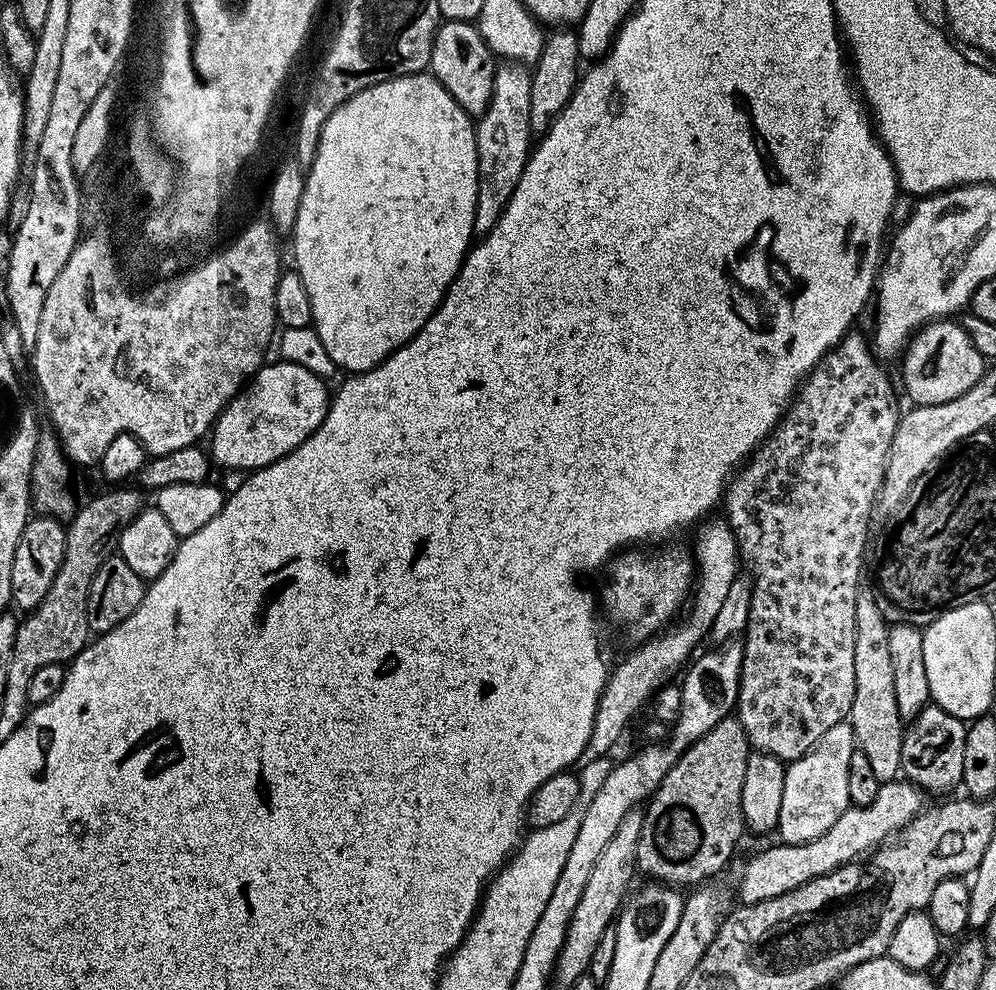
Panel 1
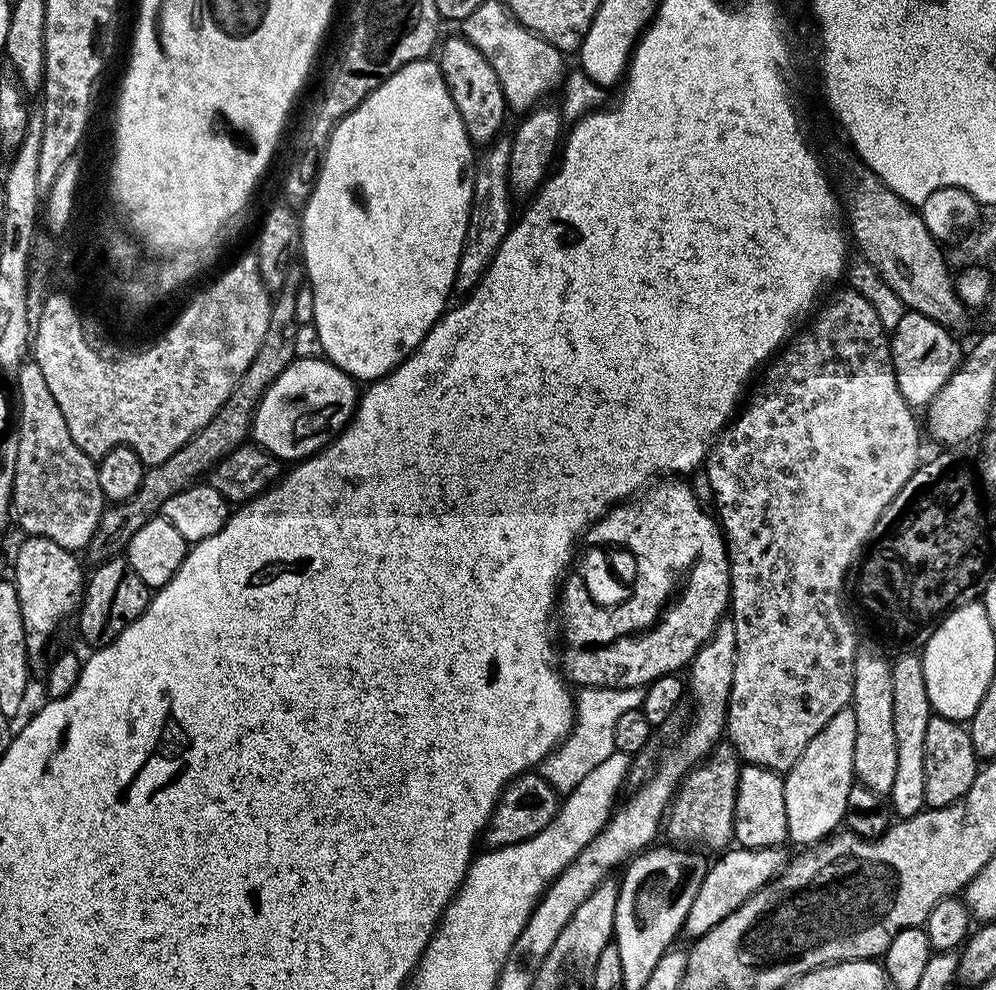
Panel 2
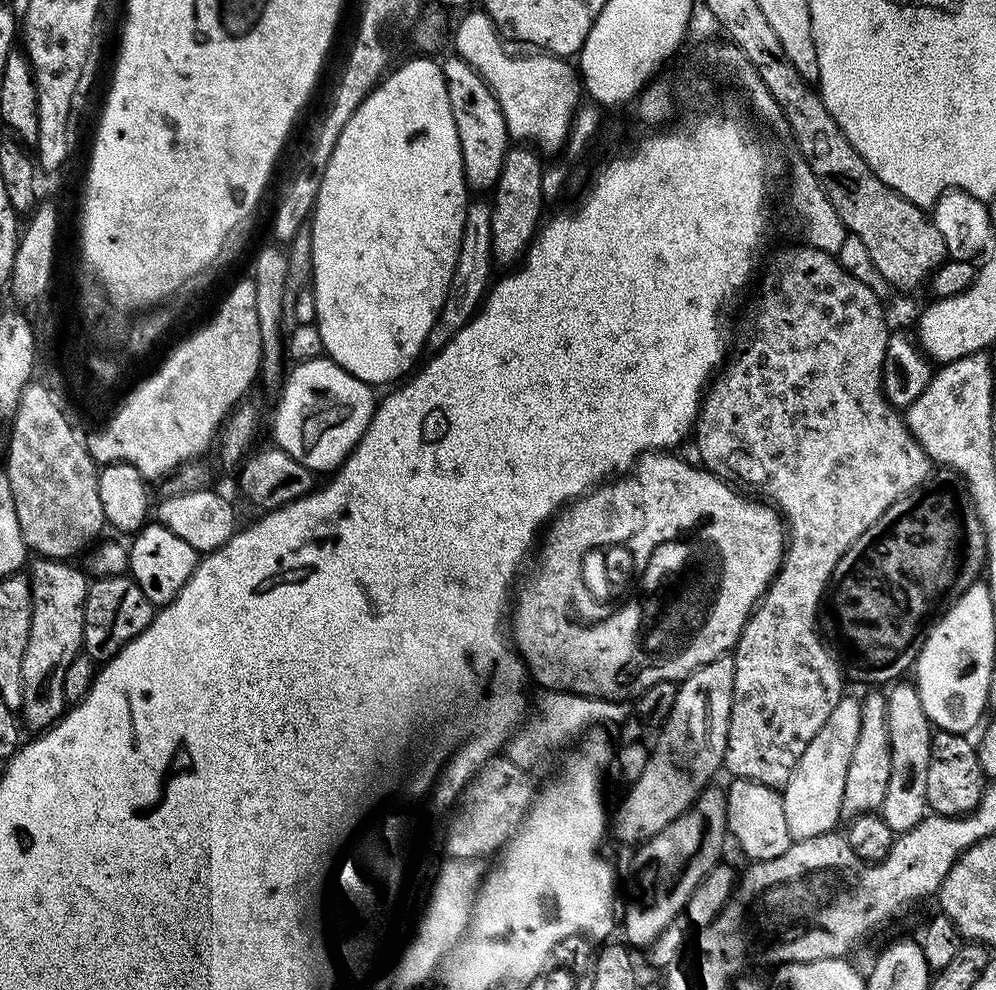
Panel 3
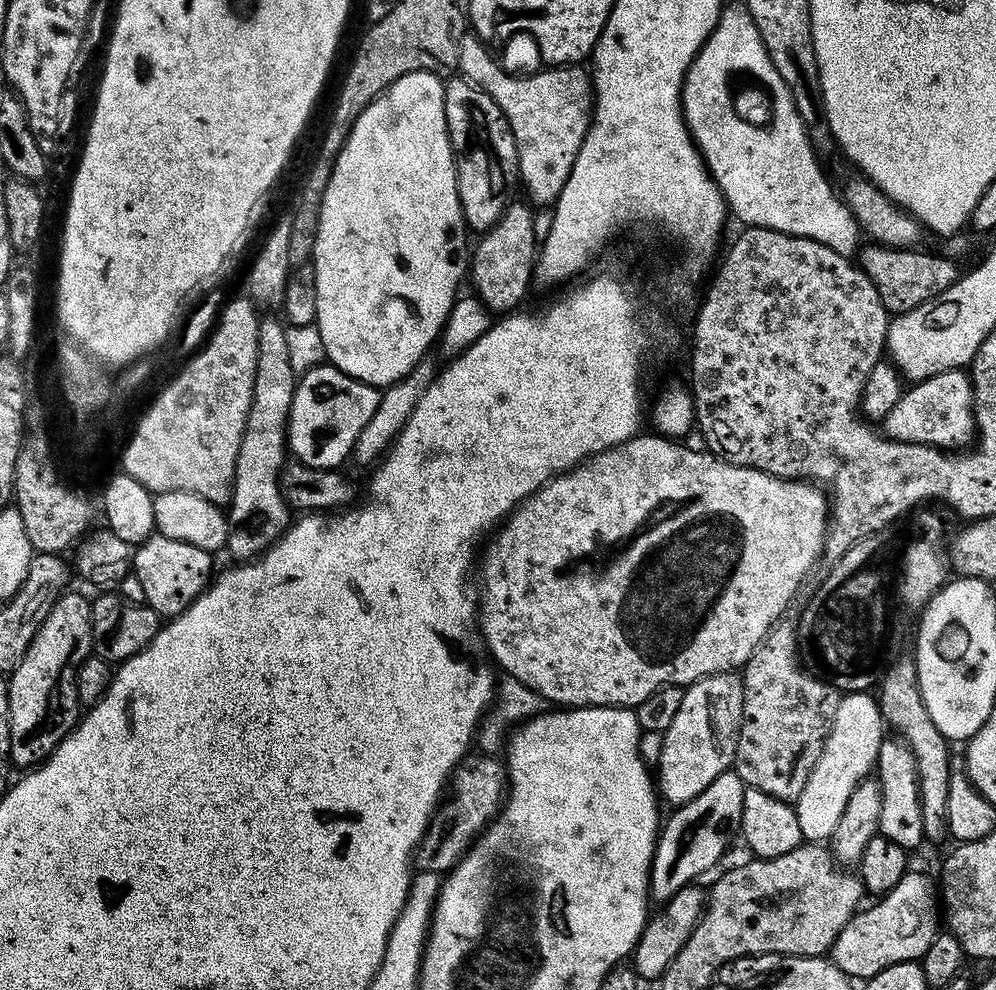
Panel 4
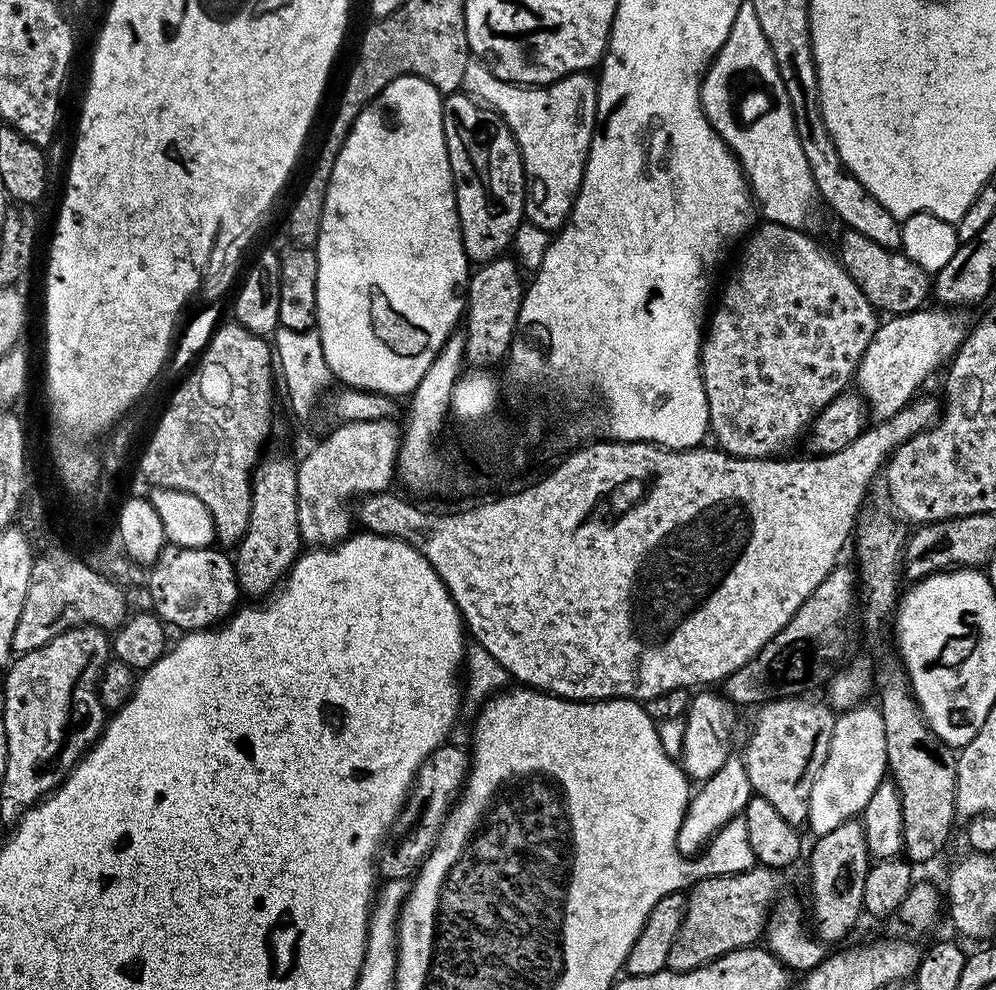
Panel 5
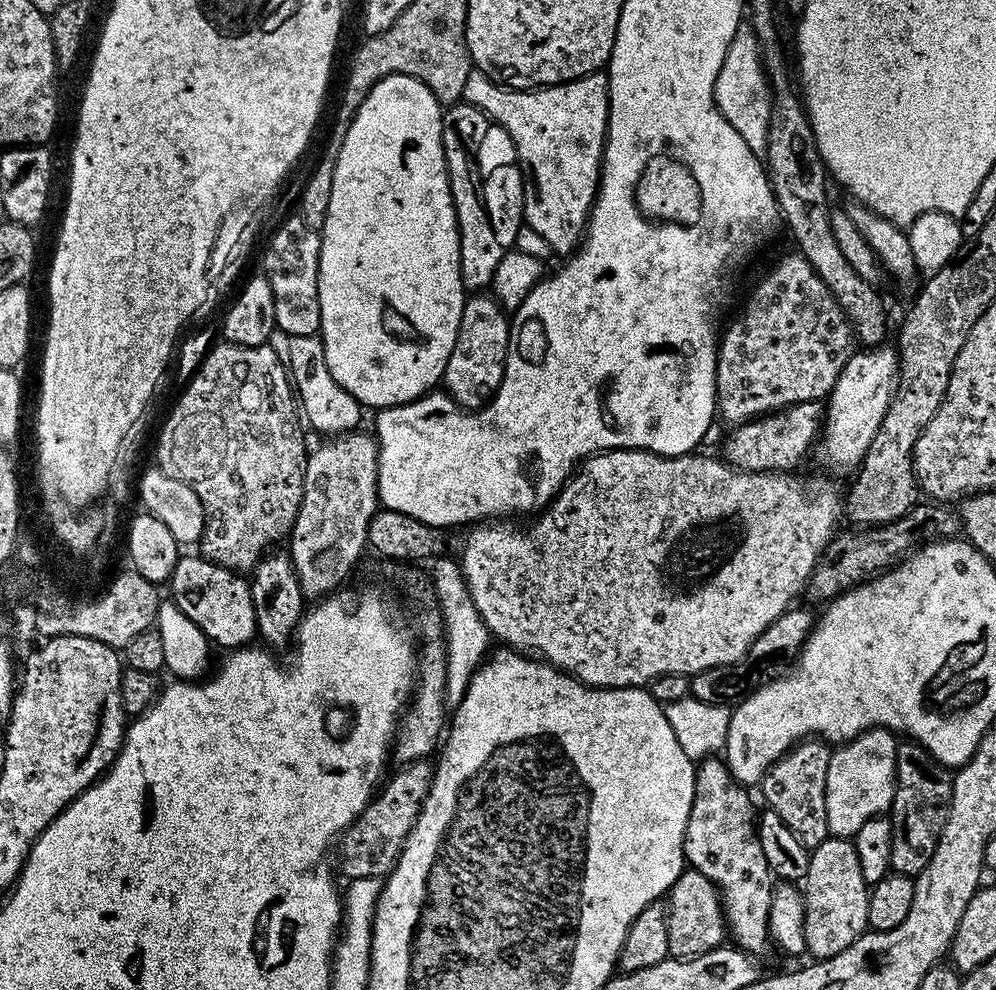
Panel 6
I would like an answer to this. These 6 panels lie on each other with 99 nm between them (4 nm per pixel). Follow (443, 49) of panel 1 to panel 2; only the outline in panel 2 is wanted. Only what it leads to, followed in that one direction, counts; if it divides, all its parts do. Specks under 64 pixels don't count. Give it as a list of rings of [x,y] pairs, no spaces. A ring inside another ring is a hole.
[[[462,34],[447,36],[438,44],[438,63],[446,82],[446,90],[450,90],[450,98],[454,98],[458,118],[462,118],[462,126],[466,126],[466,134],[473,145],[487,146],[501,135],[504,115],[509,115],[510,112],[504,91],[498,82],[498,74],[494,74],[494,66],[490,66],[486,57]]]

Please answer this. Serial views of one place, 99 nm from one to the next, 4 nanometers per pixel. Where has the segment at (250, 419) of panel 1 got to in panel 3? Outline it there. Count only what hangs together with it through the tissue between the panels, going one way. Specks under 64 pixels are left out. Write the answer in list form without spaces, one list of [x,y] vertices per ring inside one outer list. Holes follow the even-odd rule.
[[[327,358],[301,360],[293,368],[279,389],[280,401],[272,416],[275,447],[302,462],[313,474],[331,473],[343,464],[368,429],[374,411],[373,389]]]

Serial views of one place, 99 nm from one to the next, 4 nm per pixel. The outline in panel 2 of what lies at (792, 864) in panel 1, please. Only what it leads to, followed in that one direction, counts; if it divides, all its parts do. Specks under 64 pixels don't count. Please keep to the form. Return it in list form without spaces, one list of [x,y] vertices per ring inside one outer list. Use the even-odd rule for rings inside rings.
[[[732,846],[723,854],[717,855],[712,865],[707,865],[702,886],[698,886],[698,894],[694,894],[694,902],[690,906],[690,914],[686,914],[683,935],[695,938],[714,930],[722,918],[734,914],[742,902],[746,902],[758,890],[765,888],[775,876],[780,875],[786,867],[785,849],[778,848],[742,848]]]

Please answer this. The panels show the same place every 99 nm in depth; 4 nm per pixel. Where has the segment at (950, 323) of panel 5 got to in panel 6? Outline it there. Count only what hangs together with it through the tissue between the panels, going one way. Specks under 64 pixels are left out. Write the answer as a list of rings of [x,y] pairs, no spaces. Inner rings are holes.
[[[876,346],[849,355],[842,374],[838,374],[838,382],[826,397],[822,439],[815,445],[814,456],[820,459],[822,467],[832,472],[851,473],[860,467],[874,434],[878,434],[898,375],[897,349],[888,347]]]

